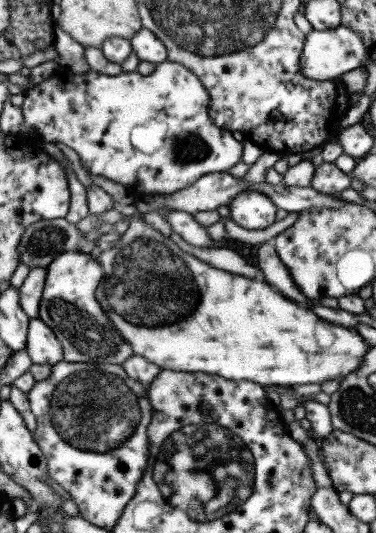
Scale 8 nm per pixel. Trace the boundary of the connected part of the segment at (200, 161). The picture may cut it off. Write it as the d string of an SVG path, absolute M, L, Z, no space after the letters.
M165 60L155 64L154 70L146 76L139 74L137 71L121 72L118 75L109 76L93 70L80 74L67 75L67 77L51 75L47 79L23 91L23 104L19 109L22 113L23 125L27 129L35 131L40 142L63 143L63 145L67 145L69 149L73 149L77 153L82 168L85 171L89 171L91 175L99 175L99 177L105 177L109 181L115 181L115 183L119 183L119 185L124 186L126 189L130 189L136 195L147 195L149 193L163 194L178 192L180 189L197 181L201 175L219 173L219 171L227 172L235 163L241 162L241 153L243 153L242 143L236 141L231 136L231 132L226 129L219 129L219 126L211 123L210 117L207 115L208 102L208 94L201 86L195 74L192 74L181 64Z

